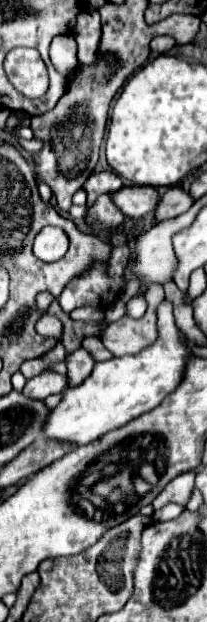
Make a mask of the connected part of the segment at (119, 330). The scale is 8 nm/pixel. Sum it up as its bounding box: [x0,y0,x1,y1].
[102,285,165,355]

